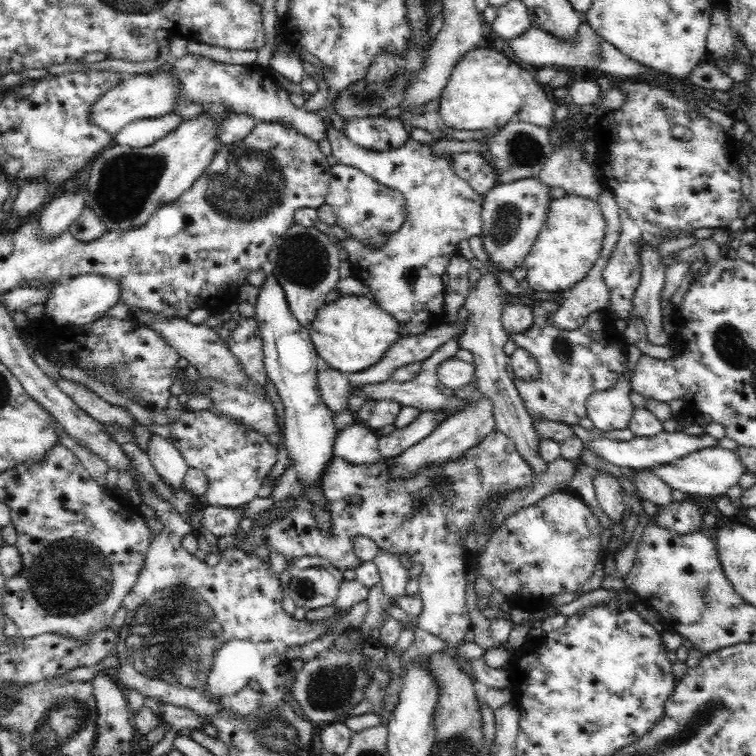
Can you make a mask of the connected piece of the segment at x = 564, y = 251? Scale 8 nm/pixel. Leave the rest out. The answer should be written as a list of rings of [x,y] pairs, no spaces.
[[[570,194],[552,198],[546,212],[546,222],[542,224],[538,238],[523,262],[526,280],[532,290],[555,293],[577,283],[598,259],[604,242],[605,226],[606,221],[597,202]]]

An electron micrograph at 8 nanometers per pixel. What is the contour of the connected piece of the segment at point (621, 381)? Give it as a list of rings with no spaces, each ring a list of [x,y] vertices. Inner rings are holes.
[[[634,344],[626,346],[627,363],[615,385],[608,390],[594,391],[586,397],[585,417],[598,430],[620,430],[626,428],[632,414],[632,403],[628,399],[630,380],[639,357],[642,355]]]

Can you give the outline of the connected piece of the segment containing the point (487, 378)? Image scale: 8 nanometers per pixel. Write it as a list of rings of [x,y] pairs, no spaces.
[[[491,271],[482,272],[483,277],[476,283],[476,287],[466,297],[465,308],[469,311],[468,325],[464,334],[457,338],[460,349],[469,350],[473,354],[475,365],[476,385],[478,393],[486,395],[494,405],[494,417],[496,417],[496,431],[507,436],[513,443],[514,449],[522,457],[522,461],[530,467],[532,476],[542,476],[548,468],[549,462],[544,460],[540,453],[541,436],[534,427],[534,420],[524,406],[524,401],[518,394],[514,385],[512,374],[506,371],[509,359],[504,355],[502,347],[509,339],[502,327],[503,294],[506,293],[498,283],[498,278]]]

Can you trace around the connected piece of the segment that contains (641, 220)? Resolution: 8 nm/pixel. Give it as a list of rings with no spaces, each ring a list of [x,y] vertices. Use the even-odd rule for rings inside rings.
[[[624,80],[620,82],[617,87],[622,94],[624,94],[624,102],[619,108],[608,110],[606,114],[601,115],[597,119],[597,123],[591,128],[590,137],[597,145],[598,160],[596,163],[598,171],[601,172],[601,181],[609,192],[614,196],[618,204],[618,236],[616,243],[612,245],[610,258],[606,261],[603,268],[603,277],[606,285],[610,287],[612,293],[611,308],[618,314],[618,319],[626,319],[632,309],[632,297],[640,280],[640,257],[638,257],[638,246],[648,242],[658,248],[658,239],[662,236],[669,236],[678,238],[680,232],[689,232],[696,230],[696,228],[728,228],[731,221],[738,217],[738,209],[742,204],[741,194],[741,170],[738,166],[739,147],[736,145],[736,140],[731,135],[730,131],[726,131],[718,122],[713,122],[709,117],[702,113],[702,108],[696,103],[696,100],[688,95],[674,95],[672,89],[668,89],[666,85],[654,86],[648,82],[632,82],[632,80]],[[676,126],[683,126],[688,130],[688,137],[678,139],[672,135],[672,130]]]

